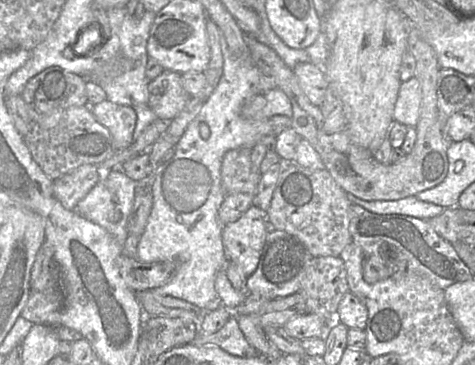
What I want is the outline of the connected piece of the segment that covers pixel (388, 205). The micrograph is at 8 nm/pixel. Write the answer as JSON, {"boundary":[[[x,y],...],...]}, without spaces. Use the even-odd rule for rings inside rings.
{"boundary":[[[345,192],[345,194],[352,203],[360,205],[367,211],[375,214],[399,214],[420,219],[430,219],[439,215],[444,210],[439,205],[421,201],[415,196],[408,196],[399,200],[366,201],[354,197],[348,192]]]}

